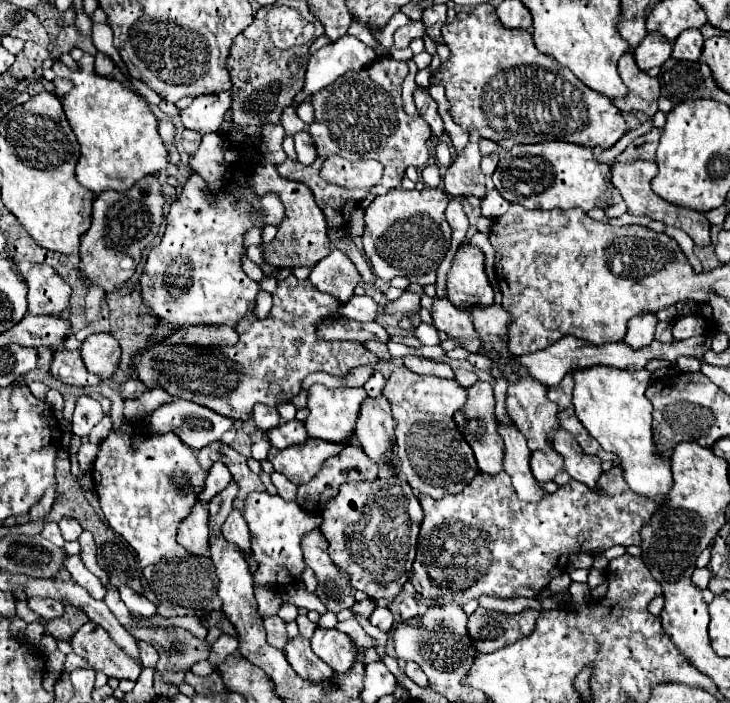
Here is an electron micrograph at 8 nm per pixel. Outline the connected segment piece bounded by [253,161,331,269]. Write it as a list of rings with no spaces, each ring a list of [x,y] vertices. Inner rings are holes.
[[[261,161],[261,165],[257,165],[257,177],[253,177],[253,191],[257,195],[275,191],[285,205],[285,219],[277,229],[277,237],[273,239],[273,241],[277,241],[277,249],[273,249],[273,253],[269,253],[269,257],[263,257],[267,263],[281,267],[281,269],[283,267],[289,267],[289,269],[309,267],[311,269],[331,251],[325,213],[315,203],[315,197],[307,185],[301,185],[301,181],[291,181],[287,177],[281,177],[273,163]]]

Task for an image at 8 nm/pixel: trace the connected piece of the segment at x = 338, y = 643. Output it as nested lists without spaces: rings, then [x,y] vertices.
[[[317,629],[311,647],[333,671],[347,673],[353,669],[359,653],[353,639],[337,629]]]

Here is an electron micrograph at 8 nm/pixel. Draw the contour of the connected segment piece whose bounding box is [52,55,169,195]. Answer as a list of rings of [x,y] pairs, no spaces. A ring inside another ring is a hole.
[[[93,55],[79,61],[79,71],[72,71],[62,62],[55,62],[56,76],[71,79],[73,89],[61,99],[69,125],[81,145],[81,157],[75,167],[77,181],[93,195],[105,191],[125,193],[139,179],[167,167],[169,155],[157,133],[157,117],[147,101],[125,85],[97,77],[93,71]]]

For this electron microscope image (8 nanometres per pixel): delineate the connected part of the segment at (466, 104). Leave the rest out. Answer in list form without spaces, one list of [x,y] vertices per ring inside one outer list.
[[[491,3],[477,5],[477,7],[469,13],[467,19],[445,23],[445,25],[443,25],[443,41],[445,41],[445,45],[449,47],[451,55],[449,55],[449,59],[447,59],[441,67],[437,67],[437,69],[431,73],[431,85],[441,83],[441,85],[445,87],[445,95],[447,95],[447,101],[449,101],[449,115],[453,117],[453,121],[455,121],[463,131],[477,131],[481,137],[499,143],[499,147],[503,147],[503,149],[507,149],[507,151],[509,151],[511,147],[515,147],[515,145],[521,145],[521,143],[541,143],[541,141],[551,141],[551,139],[553,139],[553,141],[555,141],[555,139],[559,139],[559,141],[577,141],[579,145],[589,145],[589,147],[601,145],[603,149],[609,149],[609,147],[613,147],[613,145],[623,137],[623,133],[627,131],[627,125],[625,125],[625,119],[623,119],[621,111],[613,105],[613,101],[611,101],[609,97],[605,97],[605,95],[601,95],[601,93],[597,93],[597,91],[593,91],[593,89],[589,91],[589,87],[587,87],[587,85],[581,85],[581,81],[577,81],[577,77],[575,77],[569,69],[565,69],[555,57],[541,53],[541,51],[533,45],[533,39],[531,39],[531,33],[529,33],[529,31],[503,27],[501,21],[499,21],[499,17],[495,15],[495,7],[493,7]]]

